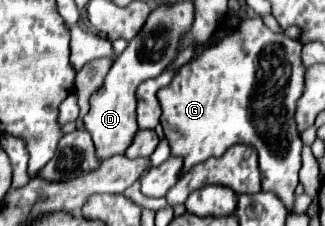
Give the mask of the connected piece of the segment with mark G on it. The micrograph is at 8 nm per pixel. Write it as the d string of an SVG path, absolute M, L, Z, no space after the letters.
M254 16L254 18L246 18L238 30L234 34L228 34L226 38L222 38L216 46L204 50L200 54L200 58L196 58L194 62L188 62L186 66L180 68L180 72L176 74L176 80L172 80L166 88L160 88L158 90L158 100L162 104L162 126L164 126L164 134L168 138L168 144L170 144L170 156L176 156L176 158L182 158L184 166L180 170L180 176L184 176L192 166L208 160L210 156L220 156L224 154L230 146L234 144L250 144L258 150L258 158L260 158L260 172L262 172L262 190L272 190L274 194L278 194L278 198L286 204L286 208L290 210L290 206L294 204L296 196L294 196L294 188L298 186L298 170L300 170L300 154L302 154L302 140L300 140L300 134L296 130L296 120L294 120L294 112L296 112L296 102L300 100L302 92L304 92L304 74L306 74L306 68L302 64L302 44L298 40L292 40L284 34L276 34L272 32L260 16Z

